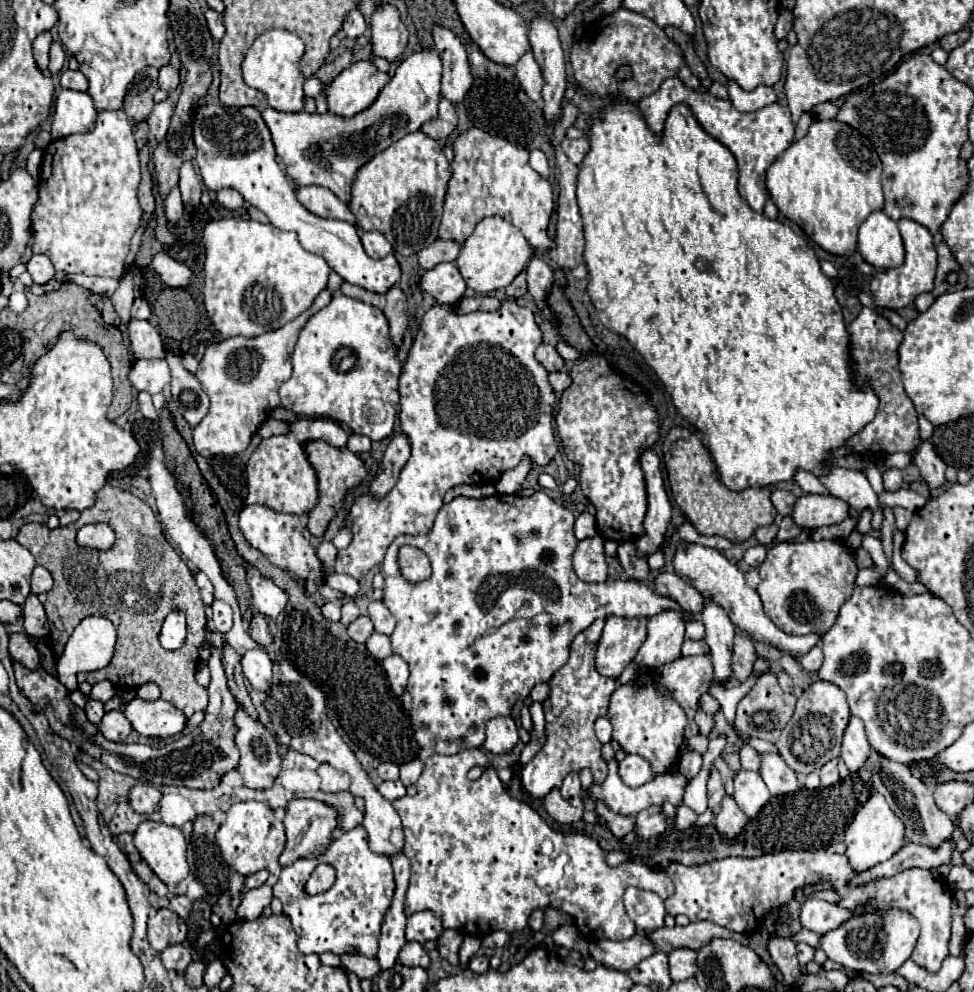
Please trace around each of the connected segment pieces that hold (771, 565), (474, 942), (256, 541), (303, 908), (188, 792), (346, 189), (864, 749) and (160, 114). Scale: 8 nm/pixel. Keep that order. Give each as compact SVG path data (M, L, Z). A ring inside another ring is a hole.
M805 540L805 542L783 542L773 546L767 552L765 562L759 566L761 582L757 586L757 592L763 600L765 614L787 634L819 634L823 636L835 622L839 606L853 594L855 578L857 578L857 566L853 552L843 544L835 540Z
M465 936L463 946L461 946L461 964L463 966L467 966L469 958L479 950L479 946L481 946L481 940L477 936Z
M245 506L239 512L239 528L245 536L245 540L257 548L261 554L267 556L267 560L275 566L279 566L281 570L297 576L303 582L321 582L329 588L335 588L339 592L343 592L345 596L355 596L359 592L359 582L347 574L329 574L323 562L317 562L315 566L315 556L317 552L313 550L313 546L309 544L309 538L305 536L307 530L307 512L303 514L285 514L285 512L275 512L269 506Z
M363 826L341 832L333 844L317 858L301 858L281 870L279 882L273 886L273 896L283 902L283 914L289 916L297 932L297 946L303 954L333 952L337 956L347 952L361 952L375 956L379 930L391 898L395 892L393 868L387 856L379 856L367 846L367 832ZM317 864L331 864L337 870L335 884L323 892L309 896L305 882Z
M229 772L227 776L221 778L219 786L211 788L211 790L195 790L195 788L185 788L185 786L163 786L163 792L179 792L185 798L191 800L193 808L197 810L197 814L213 814L217 810L227 812L235 802L247 800L247 792L241 790L243 784L239 784L233 774Z
M419 50L405 58L391 82L383 86L379 98L359 114L351 118L339 118L325 112L279 112L267 108L263 120L271 130L277 156L287 168L287 176L299 186L323 186L329 188L341 202L349 204L351 184L361 166L365 166L375 154L403 138L407 132L415 132L423 122L437 116L437 102L441 98L441 60L437 50Z
M857 716L849 718L847 730L843 734L843 744L841 744L841 760L849 768L849 772L857 772L869 758L871 746L865 736L863 722Z
M169 100L165 102L159 102L155 104L151 116L147 118L149 122L149 132L157 138L157 140L163 140L167 130L169 130L169 122L171 122L171 114L173 114L173 106Z

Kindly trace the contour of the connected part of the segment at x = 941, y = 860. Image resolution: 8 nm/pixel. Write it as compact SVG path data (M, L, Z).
M945 842L941 848L933 850L929 846L919 846L919 844L907 844L903 846L903 850L899 850L899 854L893 854L887 862L875 864L873 868L855 874L849 882L849 886L861 886L867 882L875 882L879 878L891 878L901 870L907 868L935 868L939 864L949 864L951 862L951 844Z

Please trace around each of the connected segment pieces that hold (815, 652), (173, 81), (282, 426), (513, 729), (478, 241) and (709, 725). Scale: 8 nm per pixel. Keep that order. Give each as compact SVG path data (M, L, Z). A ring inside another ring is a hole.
M817 644L817 646L813 646L801 660L801 666L805 668L805 670L809 670L809 672L817 672L819 670L819 666L823 664L823 652L821 652L821 644Z
M171 64L163 66L159 70L159 88L169 92L169 90L175 90L177 86L179 86L179 72Z
M267 418L267 422L263 422L263 426L257 430L257 434L261 438L269 438L269 436L275 436L275 434L285 434L287 432L287 422L281 422L281 420L275 420L275 418Z
M499 716L499 718L491 718L487 722L487 738L483 744L483 748L487 752L509 754L509 752L513 752L517 742L519 742L519 734L517 734L517 726L515 726L513 718Z
M489 216L483 218L477 224L475 232L465 240L457 256L457 268L463 274L469 288L473 288L479 294L489 294L493 290L509 286L513 278L527 266L531 254L533 248L527 244L517 226L499 216Z
M697 710L695 722L697 722L701 734L705 734L705 736L711 734L711 730L713 730L713 714L707 714L707 712L703 712L703 710Z

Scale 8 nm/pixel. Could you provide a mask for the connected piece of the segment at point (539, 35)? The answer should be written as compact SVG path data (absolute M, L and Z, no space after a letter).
M535 18L531 22L531 50L539 62L543 74L543 114L551 124L561 112L561 100L565 92L565 60L555 26L547 18Z

